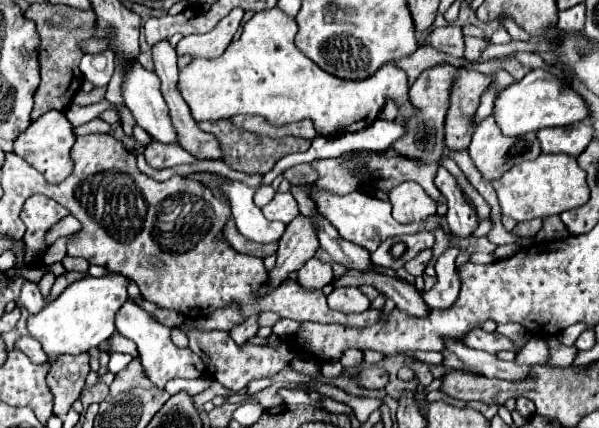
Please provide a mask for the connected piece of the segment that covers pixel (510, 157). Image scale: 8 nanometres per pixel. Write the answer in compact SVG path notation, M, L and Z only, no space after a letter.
M488 116L478 128L476 132L472 134L472 142L468 146L468 152L470 152L470 158L474 162L474 166L480 170L482 178L486 182L492 182L496 178L500 178L506 170L510 170L512 166L524 162L524 160L534 160L538 154L540 154L540 142L536 140L536 134L530 132L530 134L524 134L520 138L510 138L510 136L504 136L500 132L500 128L496 126L494 118Z

